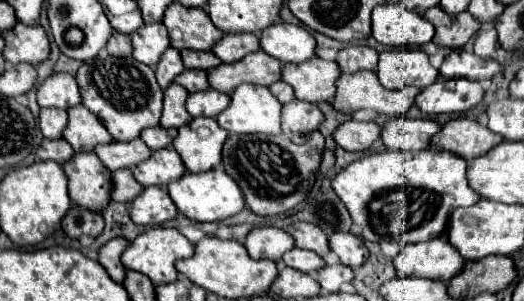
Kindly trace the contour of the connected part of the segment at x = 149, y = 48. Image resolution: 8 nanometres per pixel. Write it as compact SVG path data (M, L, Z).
M151 23L139 27L139 31L131 33L133 57L149 67L155 67L161 53L169 47L169 35L163 23Z

